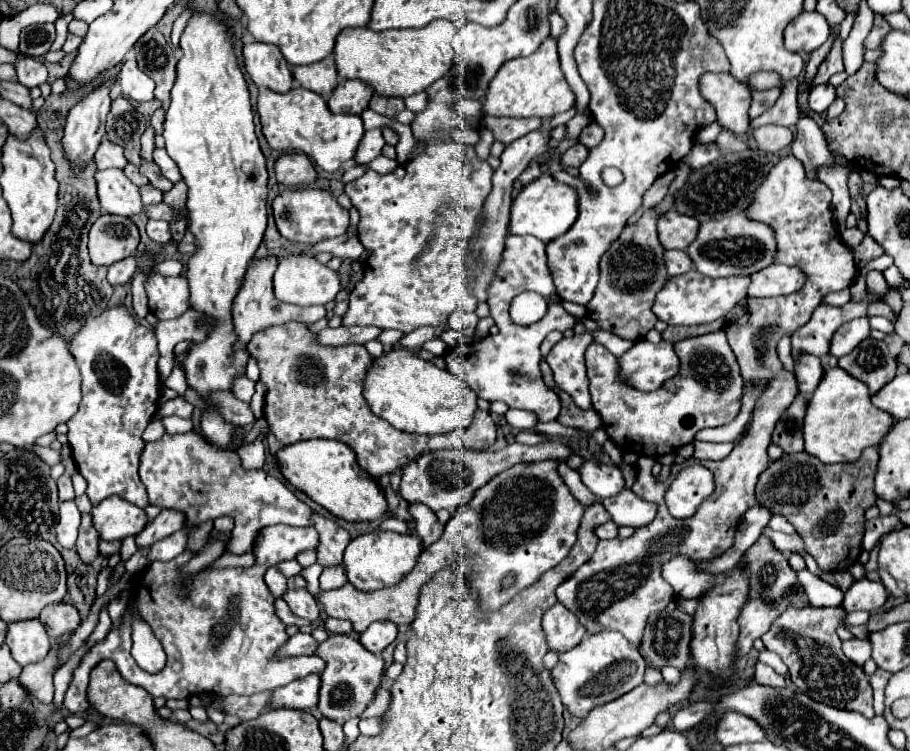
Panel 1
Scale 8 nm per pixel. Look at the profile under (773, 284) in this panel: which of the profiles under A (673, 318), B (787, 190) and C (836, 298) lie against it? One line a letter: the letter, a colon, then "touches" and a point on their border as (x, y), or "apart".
A: touches (747, 286)
B: touches (784, 294)
C: apart

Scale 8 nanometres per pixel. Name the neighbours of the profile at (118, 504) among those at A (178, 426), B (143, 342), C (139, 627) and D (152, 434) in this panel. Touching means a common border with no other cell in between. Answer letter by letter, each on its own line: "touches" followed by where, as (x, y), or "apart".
A: apart
B: touches (121, 499)
C: apart
D: apart

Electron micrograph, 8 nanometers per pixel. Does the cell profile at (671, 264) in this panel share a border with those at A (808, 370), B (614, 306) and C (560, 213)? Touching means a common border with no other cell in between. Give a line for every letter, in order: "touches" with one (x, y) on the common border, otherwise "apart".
A: apart
B: touches (663, 263)
C: apart

